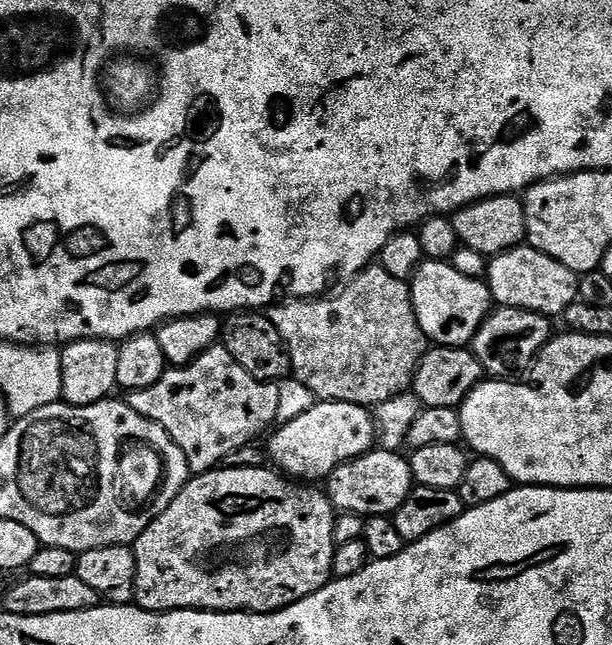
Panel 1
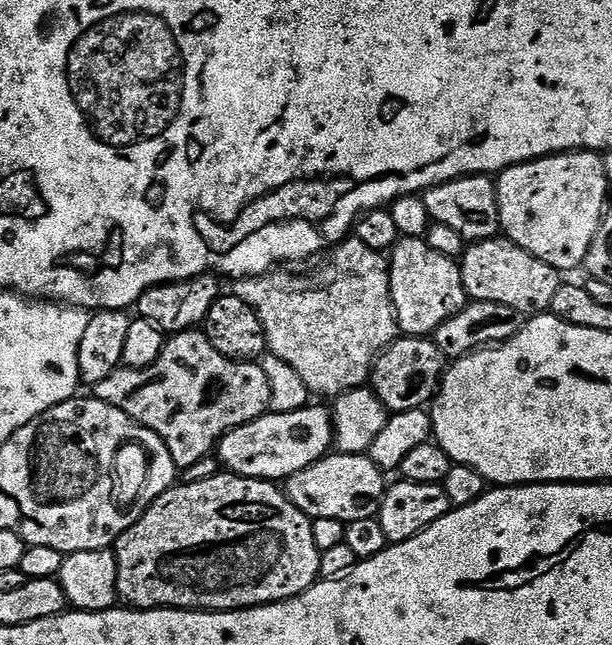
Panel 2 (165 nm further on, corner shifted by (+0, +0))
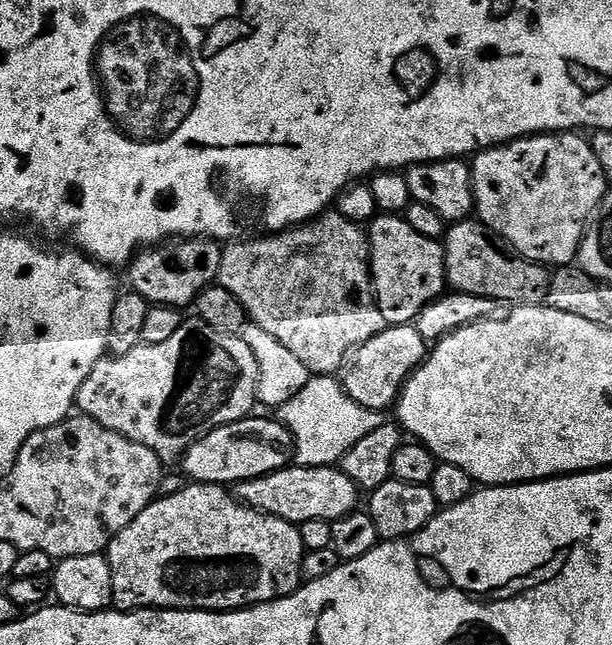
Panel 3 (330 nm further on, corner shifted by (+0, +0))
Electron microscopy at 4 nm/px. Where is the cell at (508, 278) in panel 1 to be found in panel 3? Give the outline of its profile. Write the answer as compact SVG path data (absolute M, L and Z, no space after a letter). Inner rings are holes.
M469 218L453 223L445 231L442 243L448 275L447 287L451 291L474 294L497 302L505 300L508 306L538 304L547 297L549 269L501 246L497 237L479 219Z

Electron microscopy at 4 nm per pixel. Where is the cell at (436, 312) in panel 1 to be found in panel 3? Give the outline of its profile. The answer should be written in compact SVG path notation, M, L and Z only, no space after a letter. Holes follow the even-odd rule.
M380 214L367 225L372 290L385 325L410 324L426 306L445 295L448 275L444 246L413 230L403 215Z

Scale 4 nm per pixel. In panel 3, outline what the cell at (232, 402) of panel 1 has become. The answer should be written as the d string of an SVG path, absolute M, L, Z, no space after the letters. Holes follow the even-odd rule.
M199 318L191 319L185 319L178 330L166 338L166 342L141 342L134 350L121 356L105 355L90 370L76 395L75 407L83 415L106 430L122 434L154 450L162 462L179 461L192 441L218 426L251 417L252 407L258 404L256 383L260 375L258 362L254 362L254 354L250 354L250 346L242 342L239 334L219 332Z

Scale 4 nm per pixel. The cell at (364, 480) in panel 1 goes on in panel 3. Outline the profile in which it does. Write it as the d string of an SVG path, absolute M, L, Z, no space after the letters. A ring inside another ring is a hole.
M289 466L279 468L269 476L259 476L253 480L242 480L235 485L234 495L241 504L250 508L257 508L271 516L289 520L291 524L299 526L302 522L315 520L334 521L346 514L357 511L356 483L339 467L301 468Z

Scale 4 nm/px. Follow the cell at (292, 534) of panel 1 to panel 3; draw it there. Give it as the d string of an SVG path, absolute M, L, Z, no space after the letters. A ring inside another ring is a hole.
M192 482L182 490L178 490L178 494L160 496L151 504L147 504L142 510L142 514L138 514L132 519L130 526L123 528L113 540L108 542L106 555L112 571L112 604L122 612L134 612L141 608L175 608L205 612L230 612L237 608L251 608L254 604L265 604L271 600L289 596L291 592L301 587L300 567L305 551L299 527L291 524L289 520L260 512L257 508L248 507L247 504L241 504L225 485Z

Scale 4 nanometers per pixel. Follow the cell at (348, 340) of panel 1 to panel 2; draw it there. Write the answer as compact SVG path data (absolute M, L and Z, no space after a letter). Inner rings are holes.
M345 238L328 258L328 265L318 269L313 276L296 276L288 280L287 274L280 272L284 270L273 270L263 276L235 281L230 292L256 310L266 334L268 352L291 366L302 382L306 382L309 393L335 398L355 388L363 388L371 381L372 365L381 352L398 339L401 330L390 298L389 257L385 253L370 250L370 246L361 240Z

